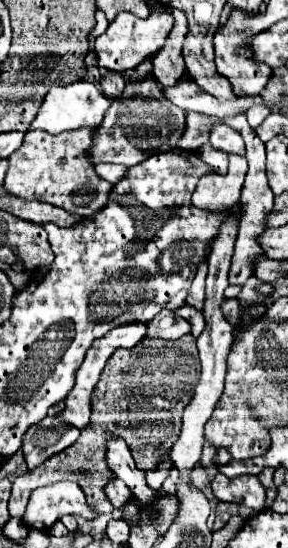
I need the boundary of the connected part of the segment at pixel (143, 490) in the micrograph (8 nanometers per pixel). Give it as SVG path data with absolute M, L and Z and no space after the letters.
M110 437L108 439L106 465L110 467L110 471L118 479L122 479L132 489L134 497L142 501L142 507L148 509L152 513L152 517L156 517L154 511L152 511L152 501L154 501L156 491L146 485L144 473L140 469L136 469L132 453L130 453L130 449L128 449L128 445L126 445L124 439L120 439L120 437Z

